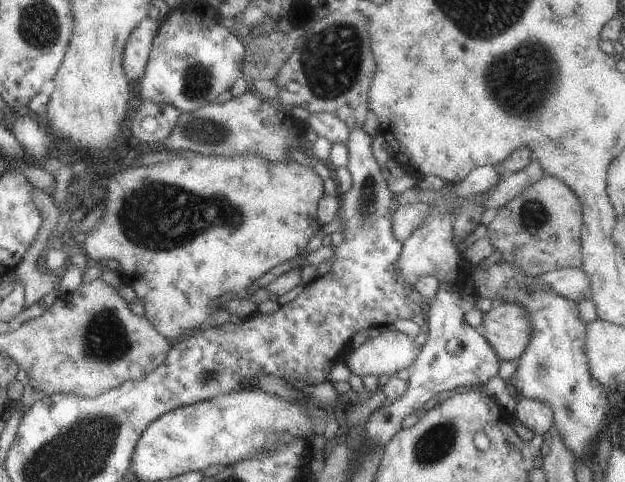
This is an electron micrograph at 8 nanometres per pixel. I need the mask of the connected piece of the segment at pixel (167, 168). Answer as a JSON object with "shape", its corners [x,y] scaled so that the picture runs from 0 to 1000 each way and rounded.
{"shape":[[[378,317],[378,322],[314,322],[314,326],[285,326],[278,334],[259,334],[259,338],[246,338],[246,342],[230,342],[230,346],[205,346],[202,355],[192,355],[186,363],[176,367],[173,388],[170,388],[170,417],[166,417],[166,438],[163,438],[163,454],[144,471],[134,488],[134,529],[147,550],[160,550],[166,554],[166,546],[173,541],[186,541],[192,546],[192,554],[198,558],[198,566],[192,566],[195,583],[211,595],[211,604],[218,604],[218,616],[227,624],[230,633],[230,658],[246,674],[246,683],[266,703],[266,707],[282,707],[288,699],[294,699],[304,687],[314,687],[323,678],[326,662],[333,658],[333,649],[339,641],[346,641],[339,633],[342,620],[355,616],[355,612],[371,612],[384,624],[394,620],[394,600],[413,583],[419,571],[426,571],[432,558],[454,550],[458,541],[467,541],[474,533],[486,529],[490,508],[496,504],[496,496],[515,475],[509,463],[509,421],[518,409],[518,371],[522,359],[515,355],[515,346],[506,342],[506,351],[499,342],[480,342],[474,334],[454,330],[454,334],[438,334],[429,326],[416,326],[416,322],[397,322],[397,317]]]}

